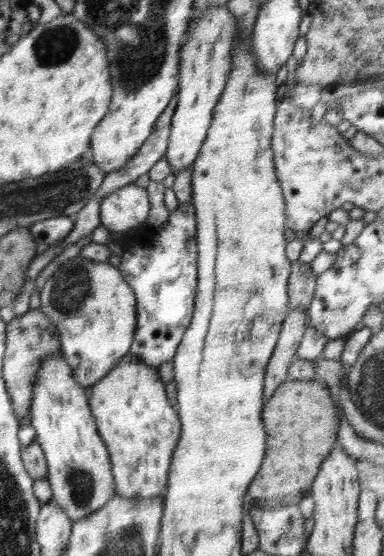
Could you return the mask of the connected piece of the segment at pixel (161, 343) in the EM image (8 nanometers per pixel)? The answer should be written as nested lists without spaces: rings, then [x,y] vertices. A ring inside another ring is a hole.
[[[192,201],[186,204],[179,203],[178,208],[169,211],[168,220],[162,224],[162,227],[145,237],[143,247],[132,247],[132,249],[128,247],[128,251],[122,253],[117,268],[126,283],[130,284],[136,297],[136,331],[129,353],[139,356],[149,366],[158,367],[161,363],[169,362],[176,355],[195,307],[198,252],[196,218]],[[149,242],[152,244],[152,249],[146,257],[144,248],[148,247]]]

